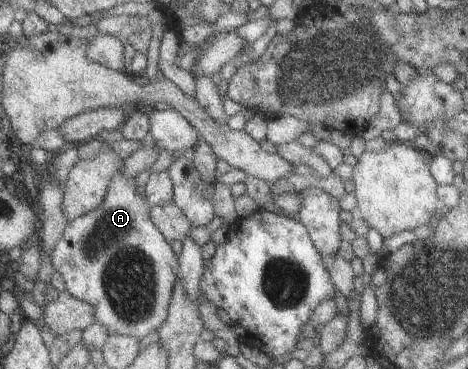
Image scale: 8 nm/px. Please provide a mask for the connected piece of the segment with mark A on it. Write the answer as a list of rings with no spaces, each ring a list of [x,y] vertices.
[[[117,170],[117,174],[107,184],[99,206],[67,222],[49,256],[53,270],[63,278],[67,294],[93,306],[93,322],[103,326],[109,335],[131,336],[140,341],[149,332],[157,330],[165,320],[177,280],[178,262],[170,243],[153,226],[149,216],[150,207],[144,196],[139,196],[135,190],[133,180],[135,178],[127,178],[127,174]]]

